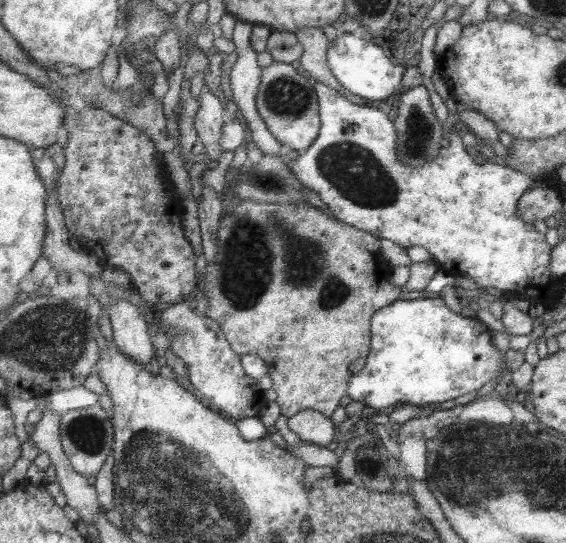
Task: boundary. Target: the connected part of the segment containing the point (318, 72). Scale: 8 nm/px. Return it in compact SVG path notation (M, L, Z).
M305 27L297 29L294 35L304 50L299 59L299 70L312 79L312 81L322 82L332 87L337 93L343 91L342 86L335 80L326 63L328 40L322 33L322 29Z

